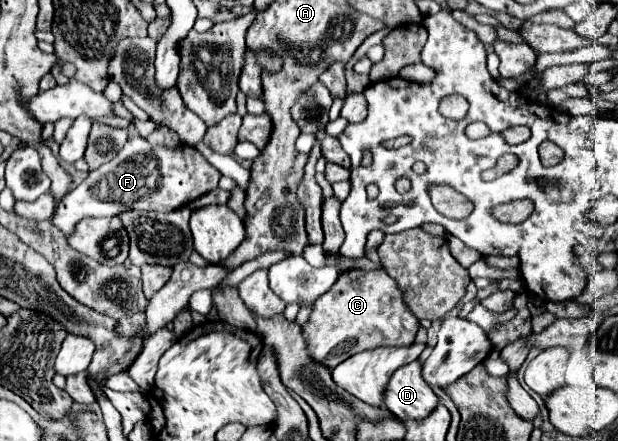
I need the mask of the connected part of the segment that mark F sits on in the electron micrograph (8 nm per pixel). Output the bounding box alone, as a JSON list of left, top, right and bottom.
[51,138,221,238]

